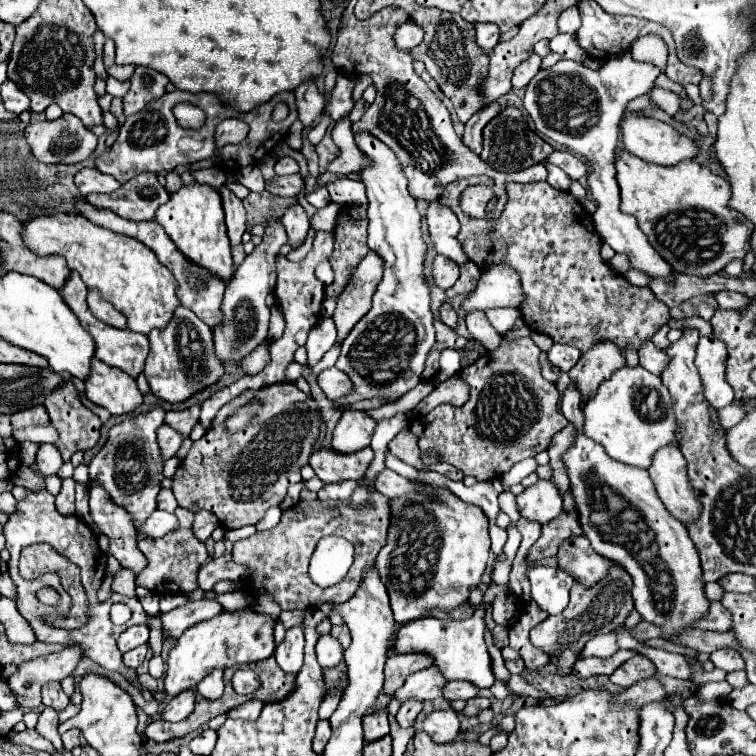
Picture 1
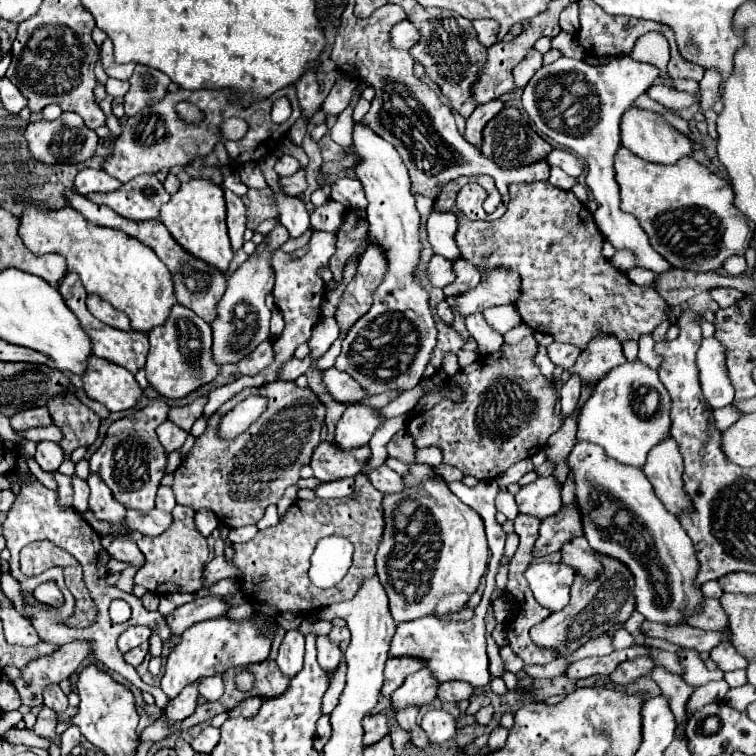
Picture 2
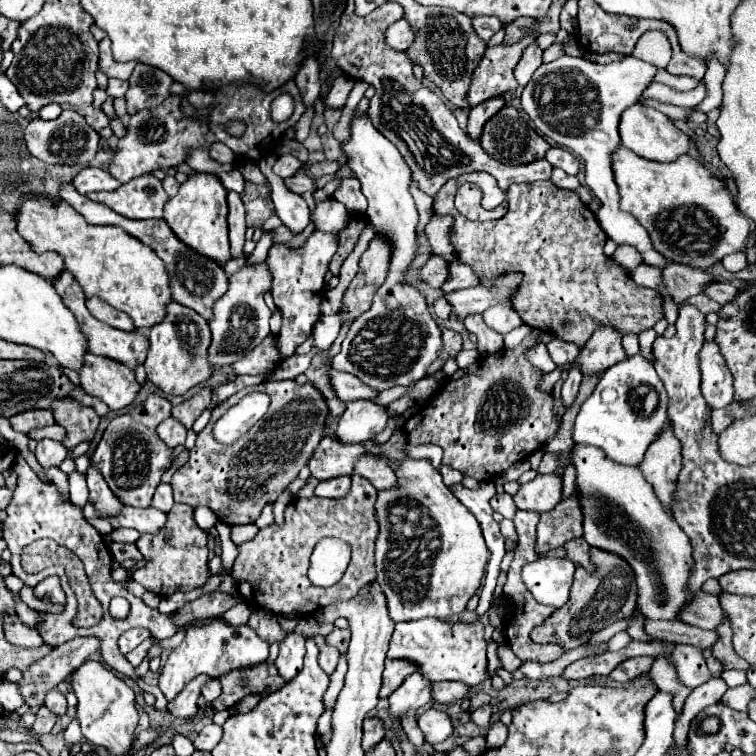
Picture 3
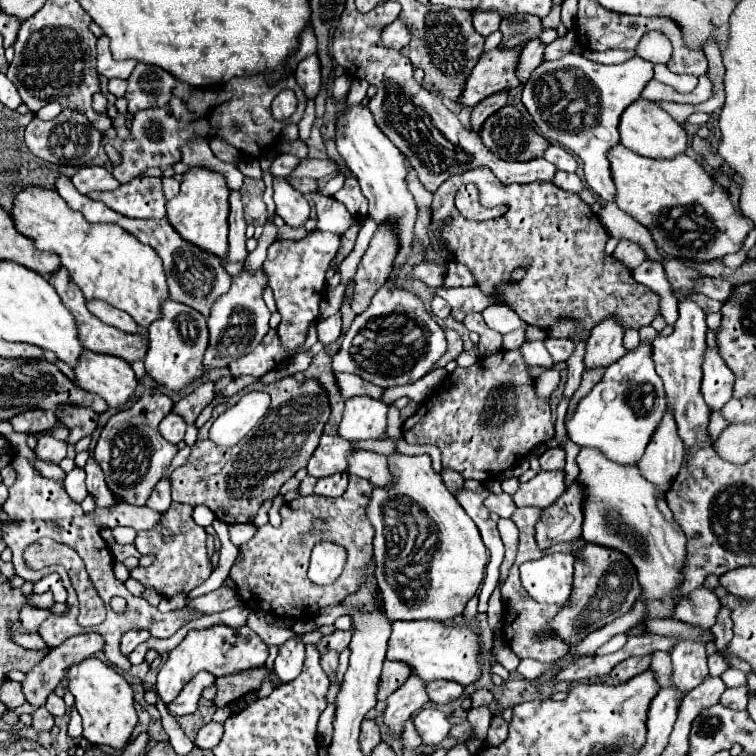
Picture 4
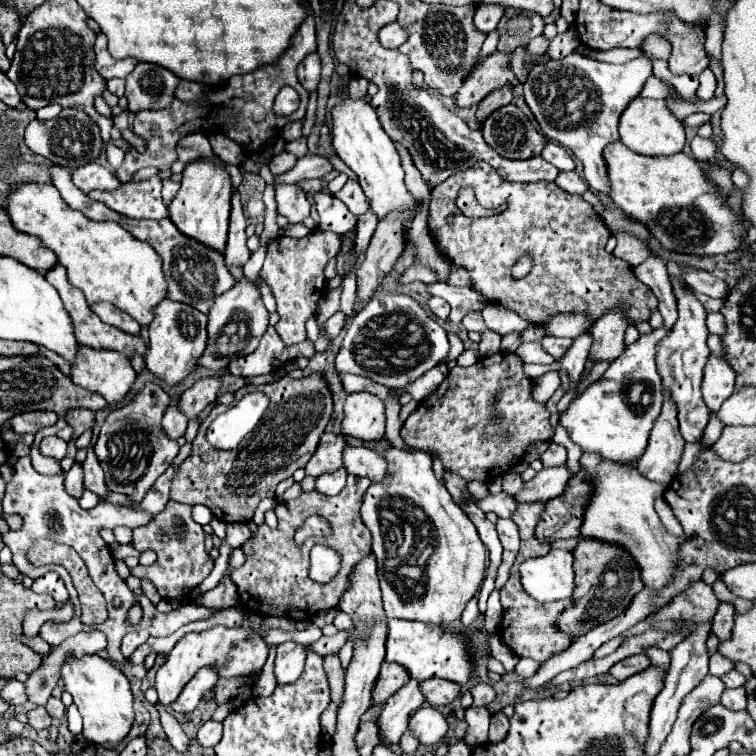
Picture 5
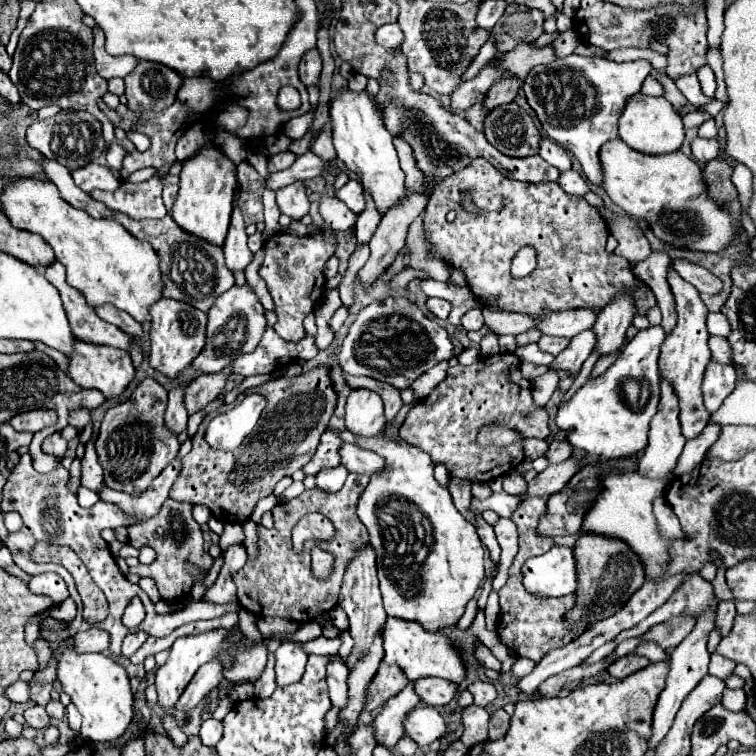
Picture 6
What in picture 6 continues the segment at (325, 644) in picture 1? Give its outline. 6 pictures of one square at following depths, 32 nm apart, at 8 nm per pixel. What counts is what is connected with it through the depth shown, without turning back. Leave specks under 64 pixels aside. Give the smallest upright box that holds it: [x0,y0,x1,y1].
[328,658,348,710]

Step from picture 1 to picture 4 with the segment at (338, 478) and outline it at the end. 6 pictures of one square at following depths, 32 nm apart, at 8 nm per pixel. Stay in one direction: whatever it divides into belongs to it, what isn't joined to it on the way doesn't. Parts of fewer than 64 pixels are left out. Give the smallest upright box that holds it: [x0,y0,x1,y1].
[306,434,352,478]

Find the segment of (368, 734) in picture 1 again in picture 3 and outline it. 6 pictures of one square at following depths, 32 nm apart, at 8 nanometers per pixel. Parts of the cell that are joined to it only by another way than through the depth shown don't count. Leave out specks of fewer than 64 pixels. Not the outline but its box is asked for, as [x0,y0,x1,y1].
[362,718,384,752]

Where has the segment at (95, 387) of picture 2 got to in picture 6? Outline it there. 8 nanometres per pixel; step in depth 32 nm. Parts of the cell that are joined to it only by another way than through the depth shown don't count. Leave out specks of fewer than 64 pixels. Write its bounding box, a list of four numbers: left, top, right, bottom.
[68,338,134,398]

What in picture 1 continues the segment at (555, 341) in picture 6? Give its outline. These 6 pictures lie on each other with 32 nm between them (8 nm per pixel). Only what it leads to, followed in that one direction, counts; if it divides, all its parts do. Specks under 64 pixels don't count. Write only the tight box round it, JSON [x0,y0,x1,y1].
[548,344,580,372]

